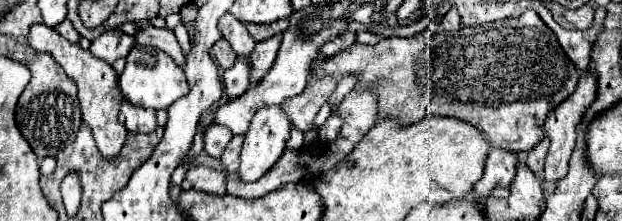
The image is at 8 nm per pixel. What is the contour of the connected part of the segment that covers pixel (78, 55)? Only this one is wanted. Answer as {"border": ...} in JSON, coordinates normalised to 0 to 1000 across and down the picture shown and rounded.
{"border":[[[71,104],[51,113],[51,131],[45,149],[45,186],[48,186],[51,222],[58,222],[64,240],[80,240],[90,267],[90,285],[100,294],[106,339],[119,357],[119,376],[125,385],[125,448],[129,448],[135,557],[148,584],[161,692],[170,719],[186,719],[206,620],[206,584],[199,584],[199,566],[190,548],[190,511],[193,511],[193,475],[196,475],[196,430],[190,412],[190,330],[174,285],[148,258],[148,240],[132,222],[125,195],[106,186],[100,158],[93,158],[84,122],[77,122]]]}

